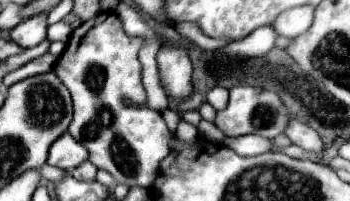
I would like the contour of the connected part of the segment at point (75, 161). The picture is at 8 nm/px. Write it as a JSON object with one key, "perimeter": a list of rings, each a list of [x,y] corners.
{"perimeter":[[[64,132],[52,146],[48,154],[48,164],[58,166],[62,170],[74,170],[78,164],[82,164],[88,158],[86,148],[76,142],[68,132]]]}

